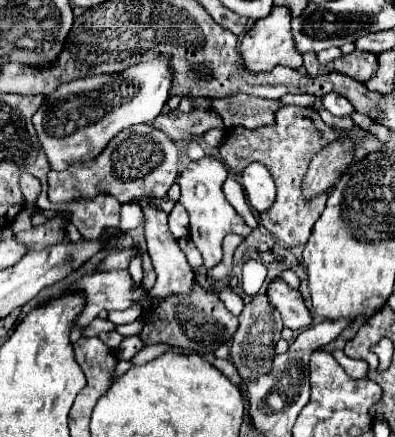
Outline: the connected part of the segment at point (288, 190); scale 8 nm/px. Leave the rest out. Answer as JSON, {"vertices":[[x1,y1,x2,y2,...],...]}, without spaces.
{"vertices":[[288,105,278,109,278,125,274,129,246,129,246,127,228,129,226,139,220,145,218,153,220,153,220,161,236,175,242,173,254,161,268,167,268,171,276,181,278,197,270,211,260,214,261,223,274,237,282,239,286,245,300,247,306,245,312,227,320,217,326,199,330,195,330,191,324,191,314,195,312,199,304,199,302,181,306,177,310,159,332,141,338,141,340,137,348,137,348,131,326,125,314,107]]}

